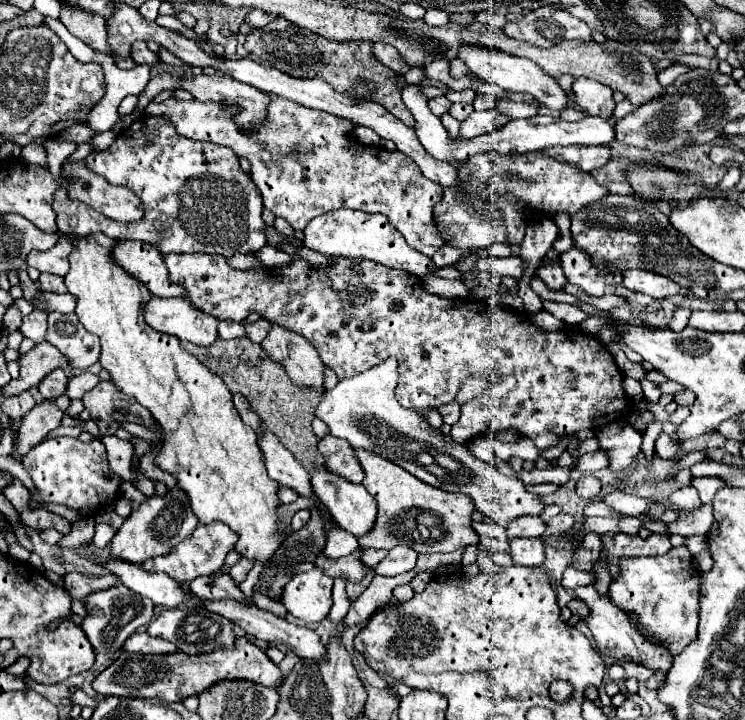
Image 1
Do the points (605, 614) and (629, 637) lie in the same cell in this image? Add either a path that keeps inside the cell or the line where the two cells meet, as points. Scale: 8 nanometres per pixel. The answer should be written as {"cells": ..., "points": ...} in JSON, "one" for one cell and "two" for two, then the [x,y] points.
{"cells":"one","points":[[619,627]]}

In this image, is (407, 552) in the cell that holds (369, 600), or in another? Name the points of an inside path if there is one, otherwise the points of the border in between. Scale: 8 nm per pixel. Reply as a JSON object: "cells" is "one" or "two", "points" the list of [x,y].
{"cells":"two","points":[[376,573],[385,576],[394,576],[401,575],[402,573],[407,573],[408,571],[412,571],[412,569],[418,568]]}

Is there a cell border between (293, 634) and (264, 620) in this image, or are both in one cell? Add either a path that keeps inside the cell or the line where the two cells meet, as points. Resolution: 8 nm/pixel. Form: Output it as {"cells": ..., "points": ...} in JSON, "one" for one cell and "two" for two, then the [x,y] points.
{"cells":"one","points":[[277,624]]}

